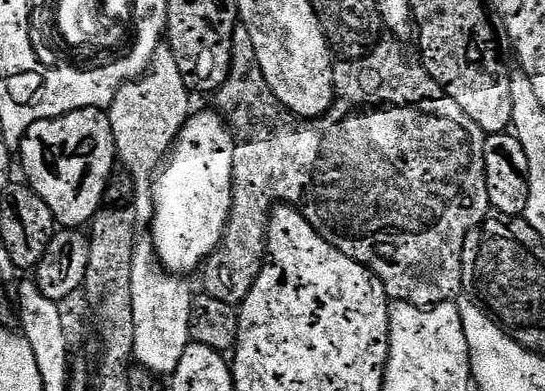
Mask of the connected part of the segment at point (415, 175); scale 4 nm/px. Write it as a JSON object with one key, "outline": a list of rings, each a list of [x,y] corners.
{"outline":[[[389,37],[378,42],[375,52],[368,57],[356,61],[341,61],[333,69],[333,104],[331,109],[314,120],[302,120],[294,115],[278,100],[274,91],[267,84],[266,77],[259,66],[259,59],[251,53],[241,55],[235,51],[232,55],[227,81],[214,94],[216,110],[225,116],[226,123],[233,135],[235,145],[234,166],[232,171],[232,205],[231,217],[227,221],[227,229],[223,233],[221,243],[213,250],[204,264],[205,287],[204,294],[215,297],[219,301],[239,305],[251,293],[261,268],[267,258],[267,232],[269,229],[269,213],[278,205],[296,205],[302,212],[311,209],[309,193],[313,195],[313,208],[319,209],[327,229],[323,238],[332,247],[338,247],[344,255],[351,257],[357,263],[368,267],[373,274],[381,278],[385,290],[389,292],[390,300],[404,301],[416,307],[433,307],[436,303],[447,303],[456,300],[463,291],[463,268],[461,258],[465,252],[465,239],[476,227],[480,227],[490,214],[489,194],[487,193],[487,177],[485,176],[485,141],[486,133],[474,123],[462,117],[459,105],[449,98],[443,85],[435,82],[424,66],[408,67],[401,63],[405,51],[396,38]]]}

